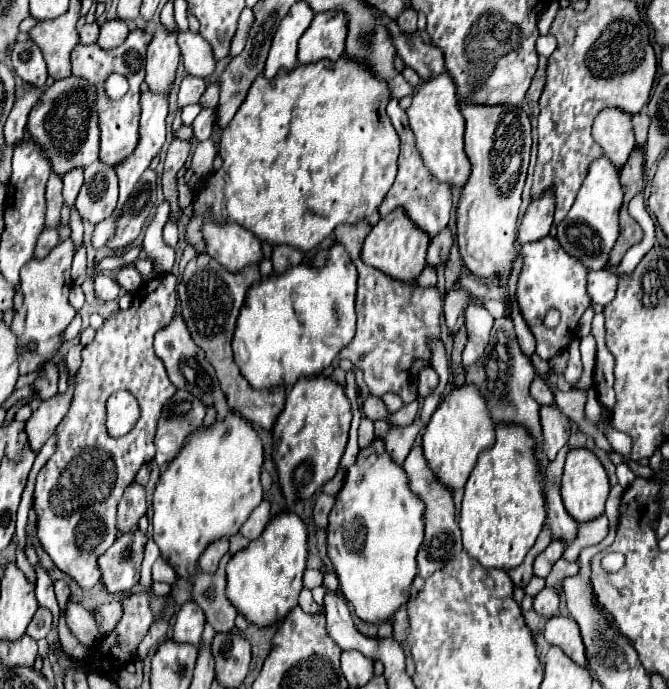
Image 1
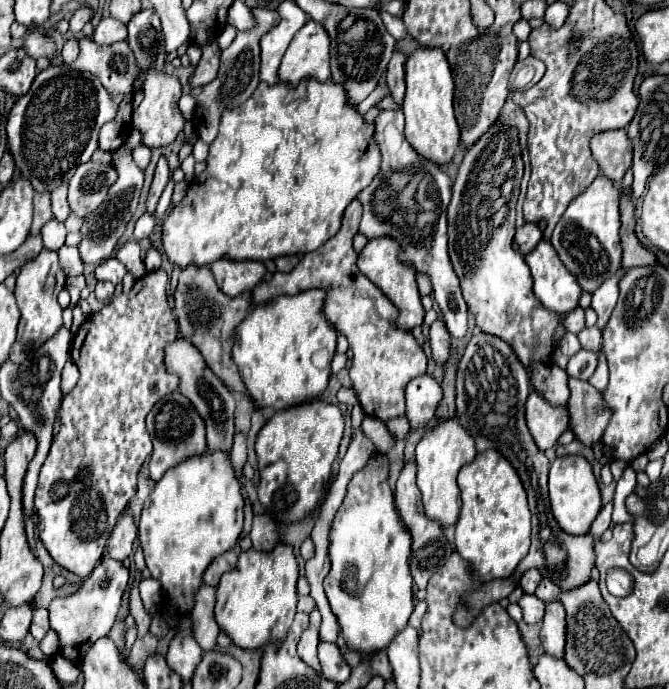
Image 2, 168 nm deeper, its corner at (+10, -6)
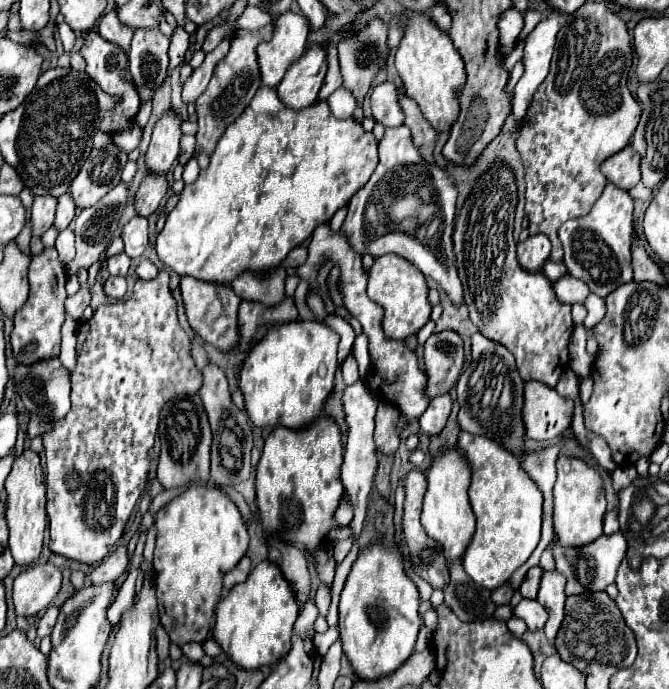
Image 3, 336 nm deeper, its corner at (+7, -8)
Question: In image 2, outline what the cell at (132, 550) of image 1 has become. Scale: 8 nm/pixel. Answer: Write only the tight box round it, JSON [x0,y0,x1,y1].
[50,558,128,662]

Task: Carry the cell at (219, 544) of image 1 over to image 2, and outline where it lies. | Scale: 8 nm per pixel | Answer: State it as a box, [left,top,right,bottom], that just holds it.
[202,548,240,586]

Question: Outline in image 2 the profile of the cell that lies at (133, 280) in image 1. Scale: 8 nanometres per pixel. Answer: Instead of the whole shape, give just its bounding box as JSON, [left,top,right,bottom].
[94,258,126,284]

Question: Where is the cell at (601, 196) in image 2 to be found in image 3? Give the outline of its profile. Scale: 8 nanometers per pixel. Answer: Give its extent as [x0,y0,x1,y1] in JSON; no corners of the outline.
[559,184,635,298]

